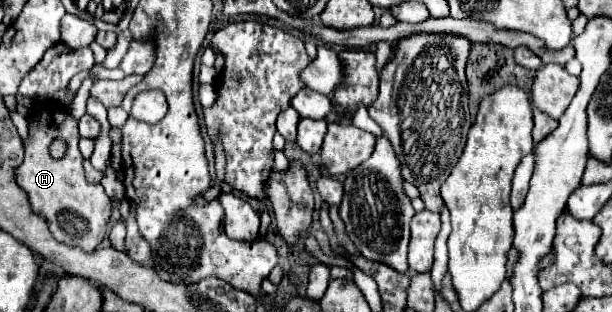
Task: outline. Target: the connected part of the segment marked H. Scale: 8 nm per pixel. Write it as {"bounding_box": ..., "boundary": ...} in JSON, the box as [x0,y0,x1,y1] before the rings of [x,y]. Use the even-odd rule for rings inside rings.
{"bounding_box":[16,103,112,253],"boundary":[[[58,103],[50,105],[44,115],[36,115],[34,123],[30,123],[30,135],[24,143],[24,163],[16,169],[16,181],[28,193],[36,215],[46,219],[54,239],[70,247],[82,247],[82,251],[90,253],[106,237],[112,203],[102,185],[86,183],[82,169],[84,157],[78,151],[78,139],[80,135],[76,121],[68,115],[68,111]],[[54,139],[62,139],[66,143],[66,155],[62,159],[54,159],[50,155],[50,145]]]}

